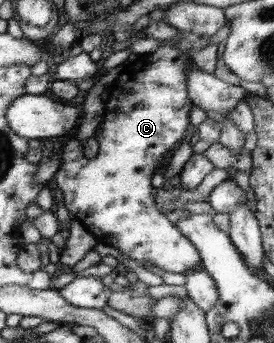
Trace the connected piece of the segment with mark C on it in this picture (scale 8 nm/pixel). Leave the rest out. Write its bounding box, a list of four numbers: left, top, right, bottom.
[53,31,209,274]

